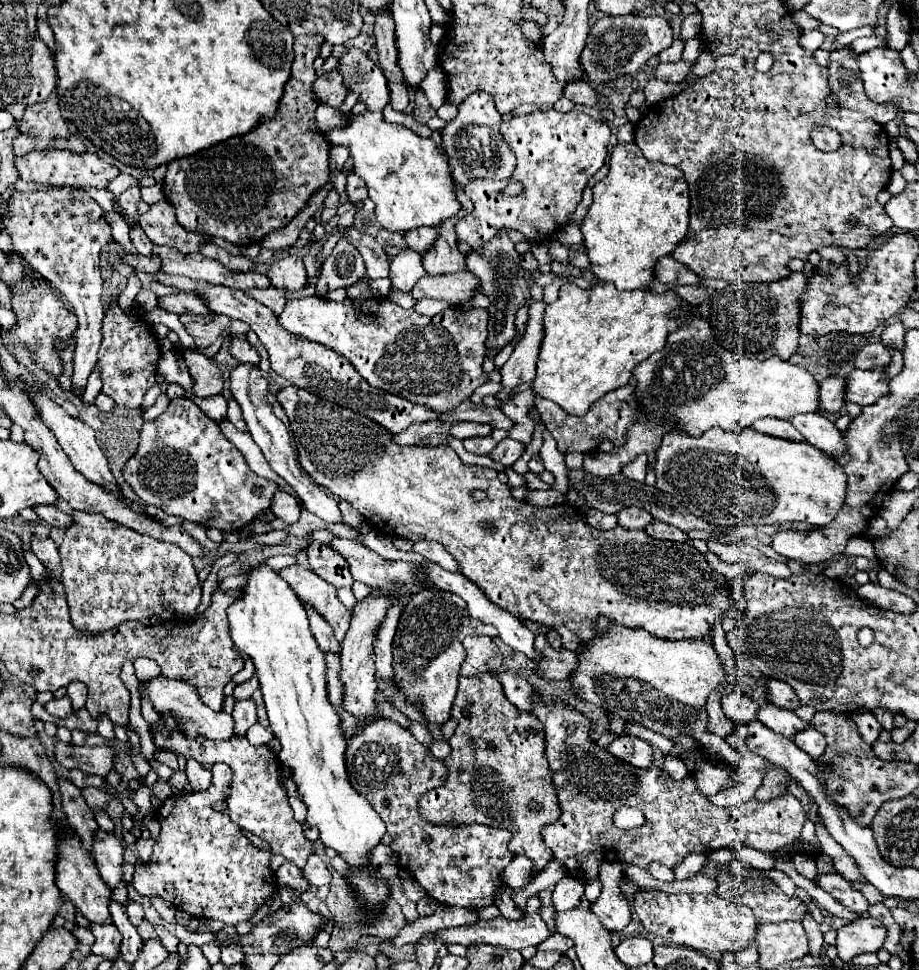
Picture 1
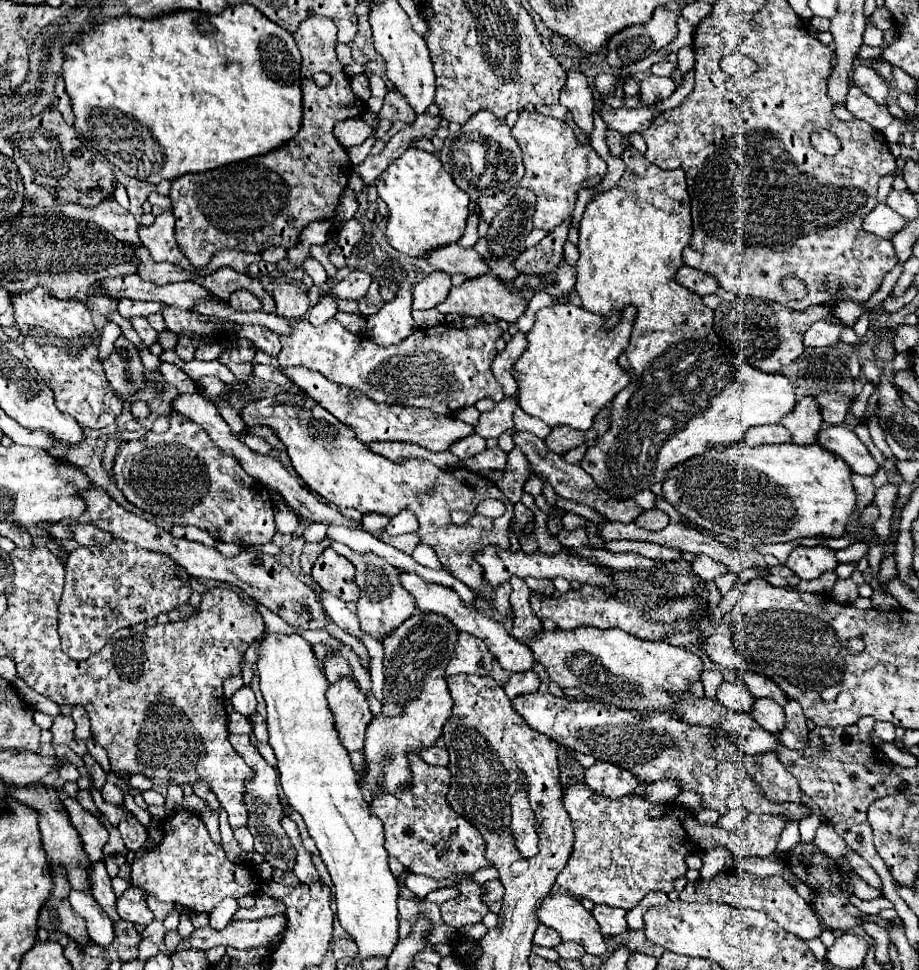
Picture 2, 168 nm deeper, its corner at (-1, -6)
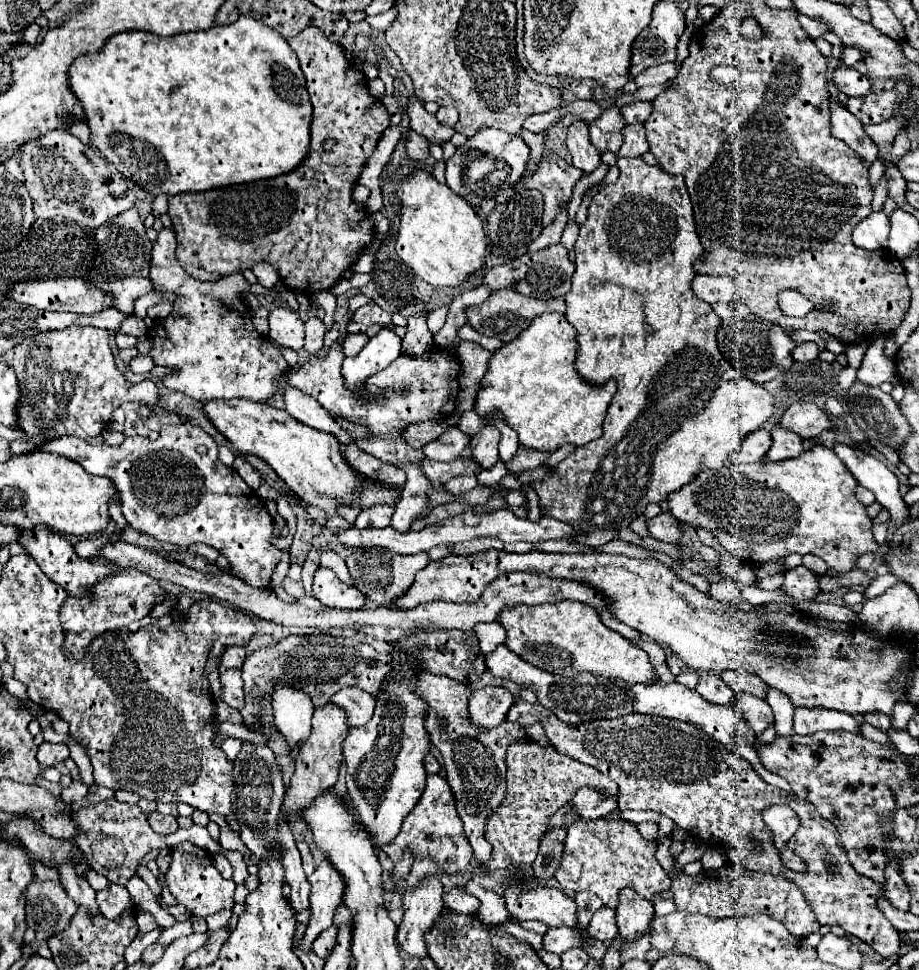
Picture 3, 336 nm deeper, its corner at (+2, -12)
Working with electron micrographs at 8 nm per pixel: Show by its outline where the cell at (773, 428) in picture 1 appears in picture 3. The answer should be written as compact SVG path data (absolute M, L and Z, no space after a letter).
M757 429L751 435L747 435L741 443L741 447L731 455L731 461L735 465L743 465L743 463L755 463L759 459L765 457L765 451L769 451L773 439L771 433L767 429Z

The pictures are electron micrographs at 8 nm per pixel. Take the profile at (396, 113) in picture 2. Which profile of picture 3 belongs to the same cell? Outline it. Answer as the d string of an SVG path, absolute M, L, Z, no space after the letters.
M413 129L407 131L407 141L405 141L405 149L409 153L411 159L417 159L417 161L423 161L427 155L429 155L429 141L415 133Z

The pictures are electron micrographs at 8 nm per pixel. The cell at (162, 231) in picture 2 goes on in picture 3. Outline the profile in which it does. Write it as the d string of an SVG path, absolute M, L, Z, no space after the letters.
M165 227L159 231L151 251L151 281L155 289L177 295L171 317L155 321L155 327L149 331L153 339L149 355L155 365L179 369L175 375L165 377L163 385L197 401L235 397L249 401L269 399L275 393L273 379L283 375L287 361L279 349L273 349L273 345L255 331L251 311L241 303L241 293L249 291L251 283L243 273L225 275L219 281L197 281L177 263L175 247L173 229Z

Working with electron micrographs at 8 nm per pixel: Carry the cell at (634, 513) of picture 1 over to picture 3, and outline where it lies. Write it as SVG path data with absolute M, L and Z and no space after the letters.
M661 513L653 519L647 519L647 529L653 539L677 543L681 539L681 531L677 527L677 519L673 519L671 513Z

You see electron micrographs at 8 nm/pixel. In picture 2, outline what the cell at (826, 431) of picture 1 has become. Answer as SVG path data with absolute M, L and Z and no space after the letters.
M842 425L824 427L818 435L818 443L824 449L840 455L854 473L874 477L880 469L878 463L874 461L874 457L870 455L870 451L866 449L866 445L856 437L856 433L852 429L846 429Z

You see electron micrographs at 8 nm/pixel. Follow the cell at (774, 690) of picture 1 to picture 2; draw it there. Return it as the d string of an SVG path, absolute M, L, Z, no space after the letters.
M736 671L736 675L746 683L746 687L750 689L750 693L756 699L774 699L780 705L784 705L788 701L784 691L774 681L768 681L768 677L764 677L764 675L756 675L756 673L748 673L748 671Z

